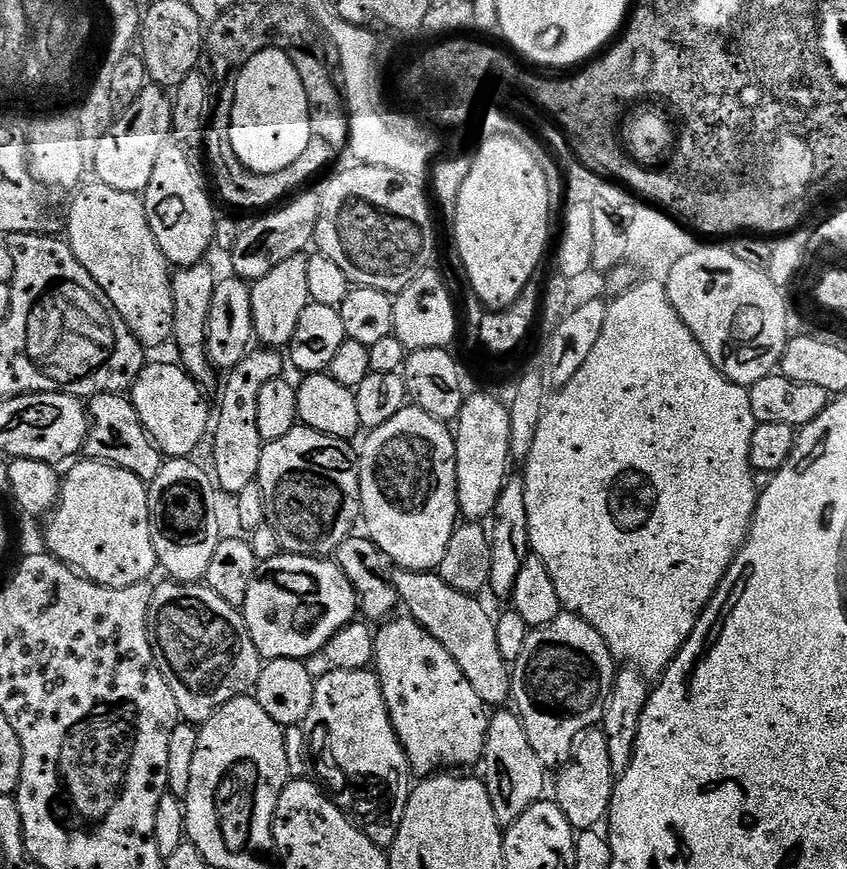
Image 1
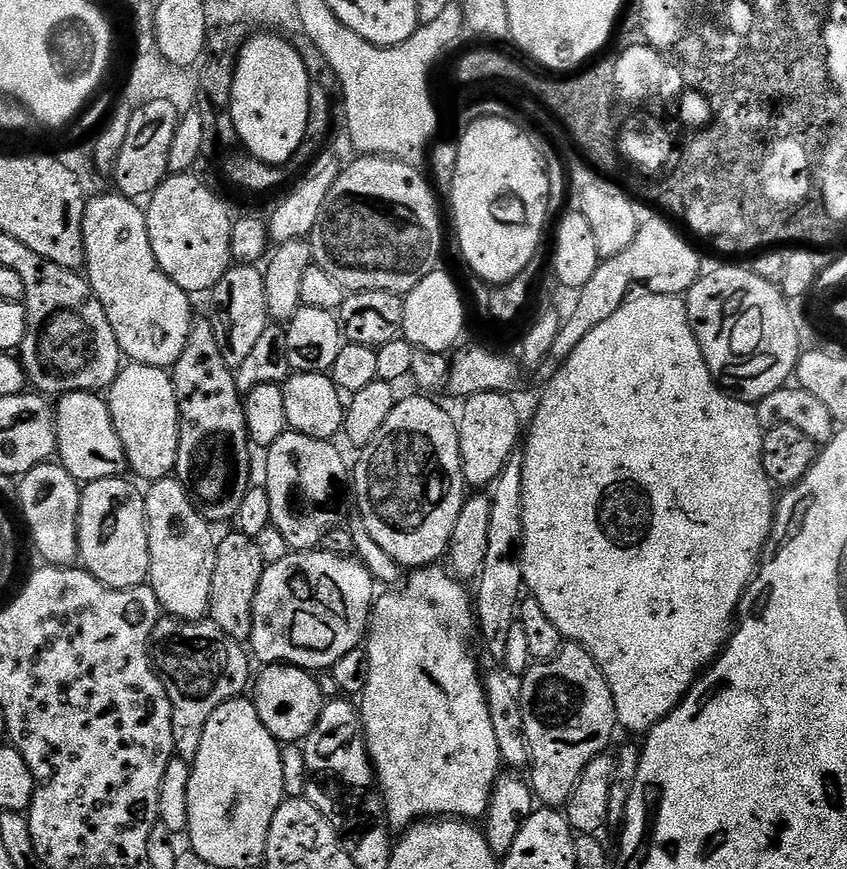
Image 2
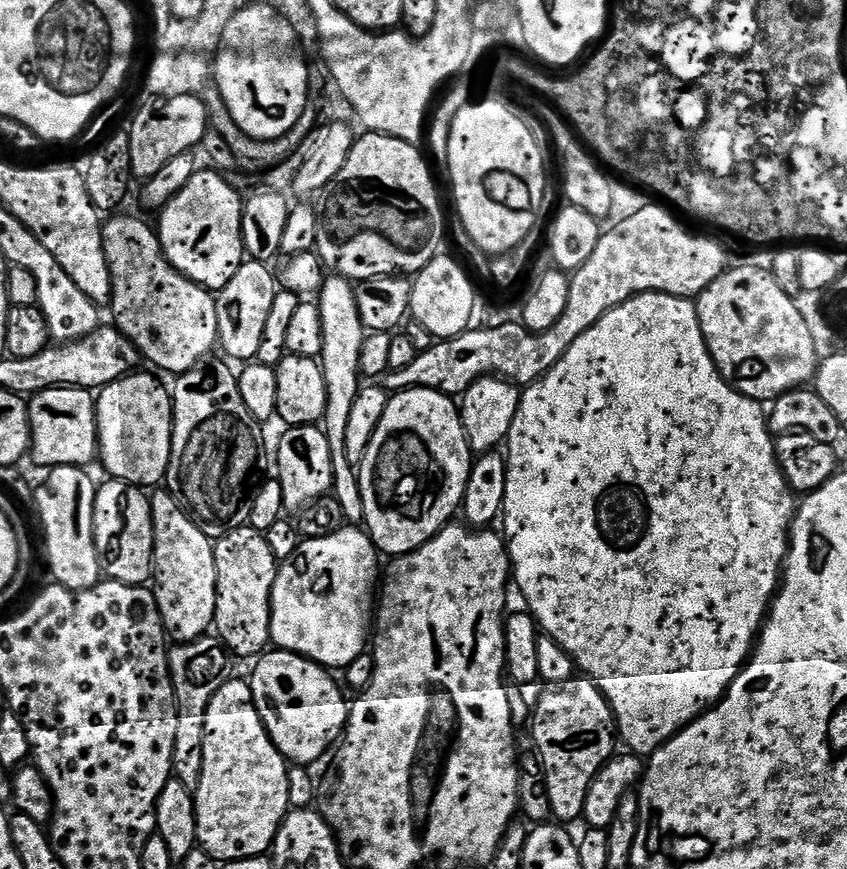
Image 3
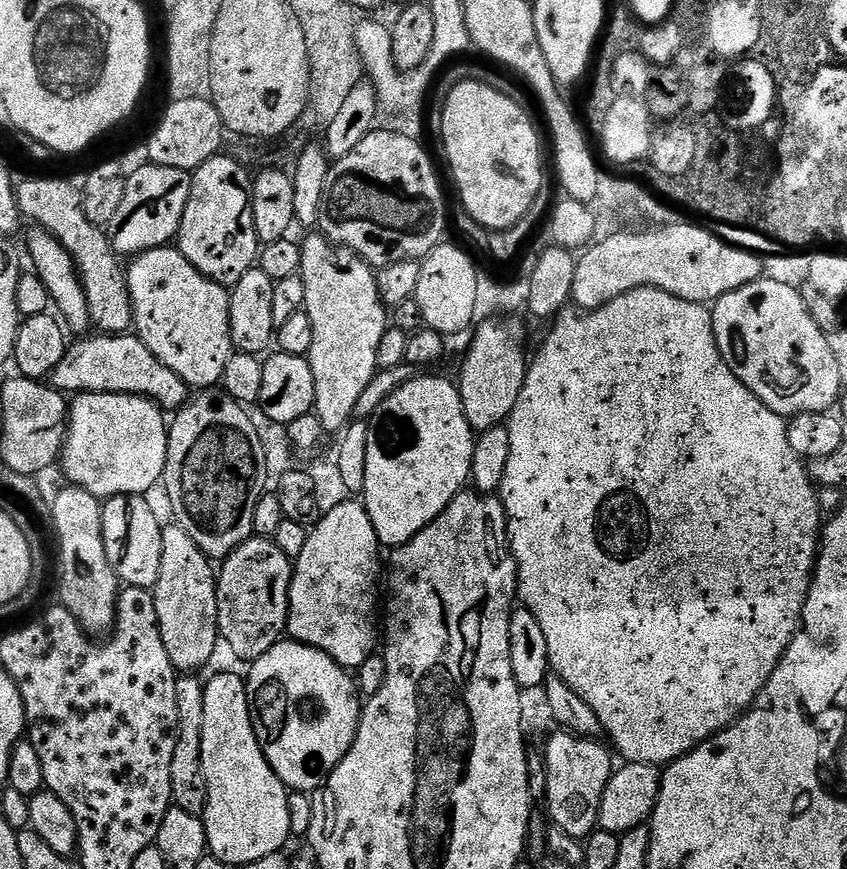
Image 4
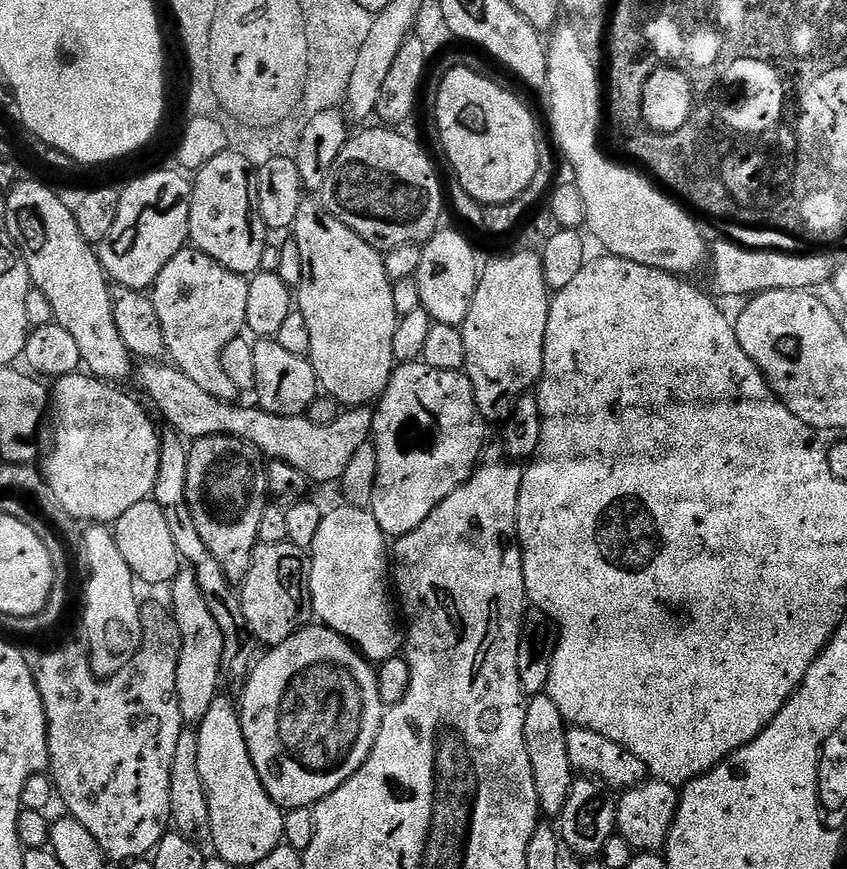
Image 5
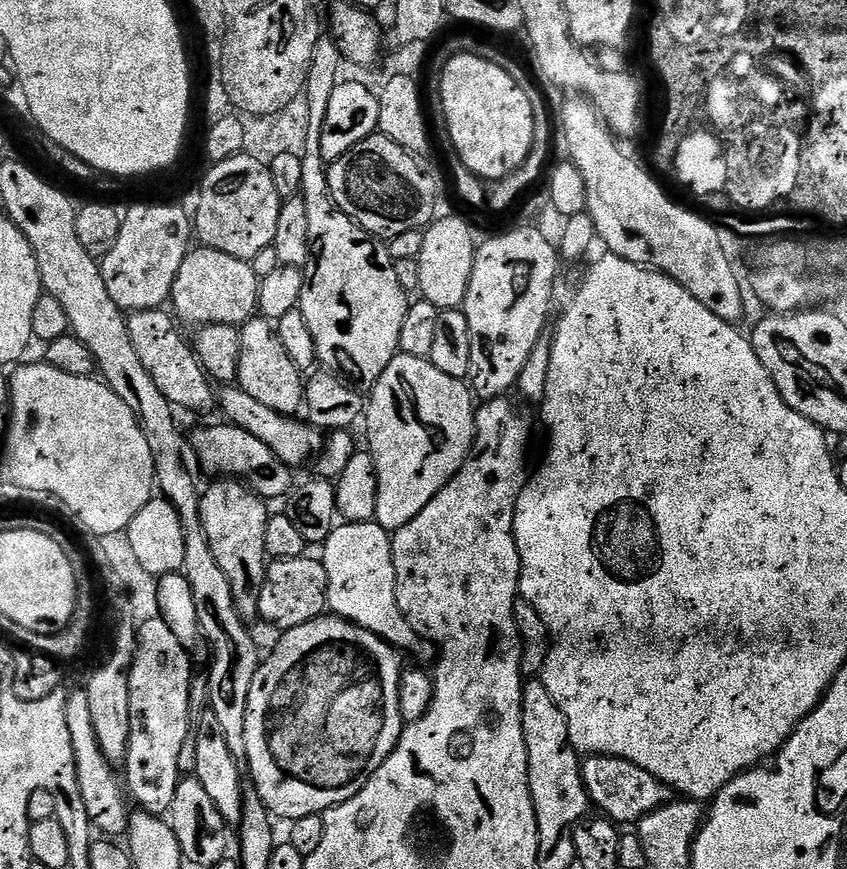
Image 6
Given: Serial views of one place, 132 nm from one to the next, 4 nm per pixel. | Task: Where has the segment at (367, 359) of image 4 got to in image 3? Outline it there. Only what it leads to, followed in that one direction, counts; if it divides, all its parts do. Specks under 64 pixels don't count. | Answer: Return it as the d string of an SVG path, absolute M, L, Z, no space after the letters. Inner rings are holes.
M329 275L318 293L318 307L322 318L324 341L318 357L320 369L326 378L326 410L322 427L326 442L330 442L330 462L333 469L340 470L348 464L346 458L346 421L354 406L354 398L360 393L362 377L360 375L360 351L366 335L362 318L358 314L356 289L353 281L343 276Z

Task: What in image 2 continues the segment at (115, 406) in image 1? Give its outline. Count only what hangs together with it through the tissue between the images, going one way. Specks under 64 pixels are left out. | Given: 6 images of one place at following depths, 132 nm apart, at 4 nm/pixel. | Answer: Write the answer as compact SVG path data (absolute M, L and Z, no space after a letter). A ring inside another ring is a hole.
M66 392L55 405L56 446L65 468L81 482L123 477L129 471L128 455L112 421L107 399L96 392Z

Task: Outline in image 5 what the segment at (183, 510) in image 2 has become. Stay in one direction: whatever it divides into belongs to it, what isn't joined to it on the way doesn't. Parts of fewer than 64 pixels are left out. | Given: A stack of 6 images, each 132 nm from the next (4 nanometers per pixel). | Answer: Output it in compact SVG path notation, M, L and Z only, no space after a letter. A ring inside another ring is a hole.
M187 566L181 567L180 572L176 575L176 579L170 585L172 591L172 604L170 603L170 611L172 620L176 623L176 633L180 635L180 657L178 658L178 698L180 699L180 709L182 710L182 718L185 725L198 726L206 718L206 714L210 710L210 706L216 703L217 696L221 695L220 688L220 667L225 667L226 664L226 645L222 638L222 630L218 630L218 622L214 622L214 614L210 614L210 606L206 606L206 598L202 598L202 590L198 590L198 578L194 574L194 570Z

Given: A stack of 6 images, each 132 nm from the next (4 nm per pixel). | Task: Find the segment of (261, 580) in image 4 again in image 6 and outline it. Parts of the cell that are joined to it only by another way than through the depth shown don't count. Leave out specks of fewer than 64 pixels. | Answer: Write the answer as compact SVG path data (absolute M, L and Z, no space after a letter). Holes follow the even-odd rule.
M305 554L298 558L272 560L267 565L260 595L261 621L273 624L274 627L280 628L279 630L287 630L325 615L328 608L326 570L319 559L311 560L310 556Z

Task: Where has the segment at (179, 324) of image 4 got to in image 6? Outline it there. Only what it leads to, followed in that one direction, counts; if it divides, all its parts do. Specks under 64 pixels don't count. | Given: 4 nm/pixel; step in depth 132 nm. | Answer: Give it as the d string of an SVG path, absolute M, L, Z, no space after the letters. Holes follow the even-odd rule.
M196 246L189 251L188 257L182 262L178 270L178 278L174 278L170 308L181 321L184 320L191 326L203 326L206 324L230 324L242 326L247 320L257 315L258 290L260 289L260 277L254 274L251 263L247 260L239 260L230 254L222 254L222 250ZM224 386L219 389L218 408L219 411L224 411L223 419L227 423L246 430L246 434L254 434L258 442L264 442L282 463L293 470L299 469L299 464L306 463L308 459L309 463L324 447L325 437L321 429L312 427L296 416L283 416L278 410L262 406L262 402L250 398L250 394L246 394L246 390L239 386Z

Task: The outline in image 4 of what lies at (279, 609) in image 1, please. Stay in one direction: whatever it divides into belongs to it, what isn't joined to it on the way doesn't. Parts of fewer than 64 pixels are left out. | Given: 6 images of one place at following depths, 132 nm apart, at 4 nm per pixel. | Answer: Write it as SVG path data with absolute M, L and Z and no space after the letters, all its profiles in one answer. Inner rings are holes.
M344 498L341 504L336 504L332 509L325 511L320 519L316 521L314 527L308 533L308 541L306 542L306 550L302 550L300 556L295 557L294 571L292 573L292 585L290 586L290 610L288 611L288 627L287 635L299 642L299 644L309 644L318 650L322 650L330 658L334 658L342 667L349 670L355 670L362 666L362 662L366 662L366 658L370 658L374 654L372 648L378 644L378 620L376 624L376 583L382 580L382 560L380 564L380 552L382 553L382 545L380 539L376 536L374 530L374 522L370 522L370 514L365 510L363 503L354 501L352 498Z

